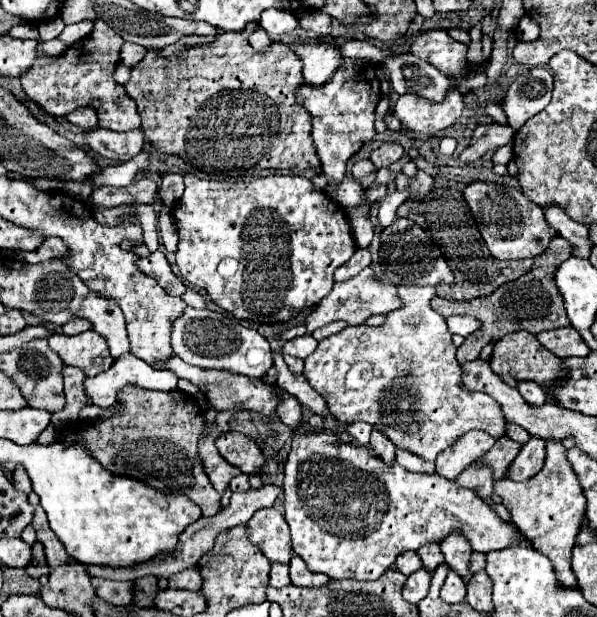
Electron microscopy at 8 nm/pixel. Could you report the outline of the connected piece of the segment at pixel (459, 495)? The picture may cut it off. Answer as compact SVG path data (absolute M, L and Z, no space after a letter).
M332 432L296 434L286 460L284 476L284 518L292 534L292 550L312 572L328 574L332 580L378 580L406 550L418 550L428 542L440 542L452 530L460 530L476 552L502 550L520 544L526 536L510 522L504 522L490 504L472 490L458 488L454 480L438 474L414 474L400 464L388 466L362 446L338 442Z

